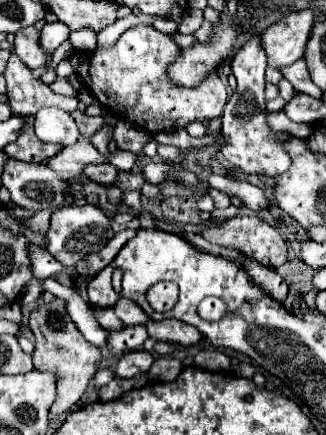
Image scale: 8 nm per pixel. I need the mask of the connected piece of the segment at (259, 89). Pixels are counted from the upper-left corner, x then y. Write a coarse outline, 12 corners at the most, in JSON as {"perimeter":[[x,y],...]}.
{"perimeter":[[258,36],[232,58],[224,112],[224,160],[242,174],[292,164],[268,126]]}

